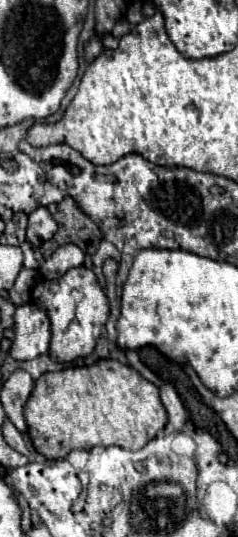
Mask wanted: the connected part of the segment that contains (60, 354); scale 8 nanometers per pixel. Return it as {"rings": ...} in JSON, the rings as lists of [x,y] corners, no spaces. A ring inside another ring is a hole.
{"rings":[[[74,267],[66,271],[60,279],[40,281],[32,291],[32,301],[40,309],[46,309],[52,323],[52,341],[50,341],[50,359],[56,363],[70,363],[80,357],[88,357],[94,351],[96,337],[102,331],[104,321],[108,319],[108,299],[102,291],[96,275],[86,267]],[[72,291],[80,291],[84,299],[80,305],[74,301]]]}

